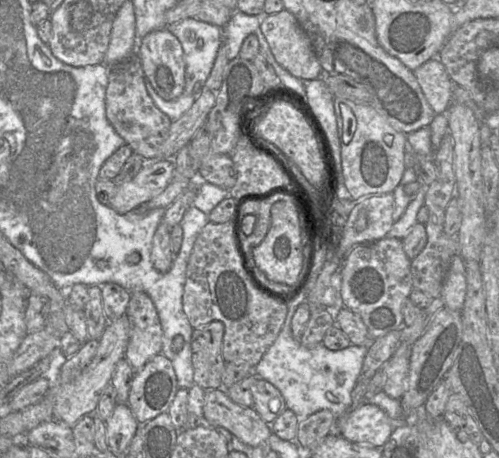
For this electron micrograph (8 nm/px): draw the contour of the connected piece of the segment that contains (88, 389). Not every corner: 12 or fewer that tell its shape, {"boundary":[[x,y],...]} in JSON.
{"boundary":[[127,315],[107,323],[93,360],[57,392],[55,419],[96,413],[125,356]]}

